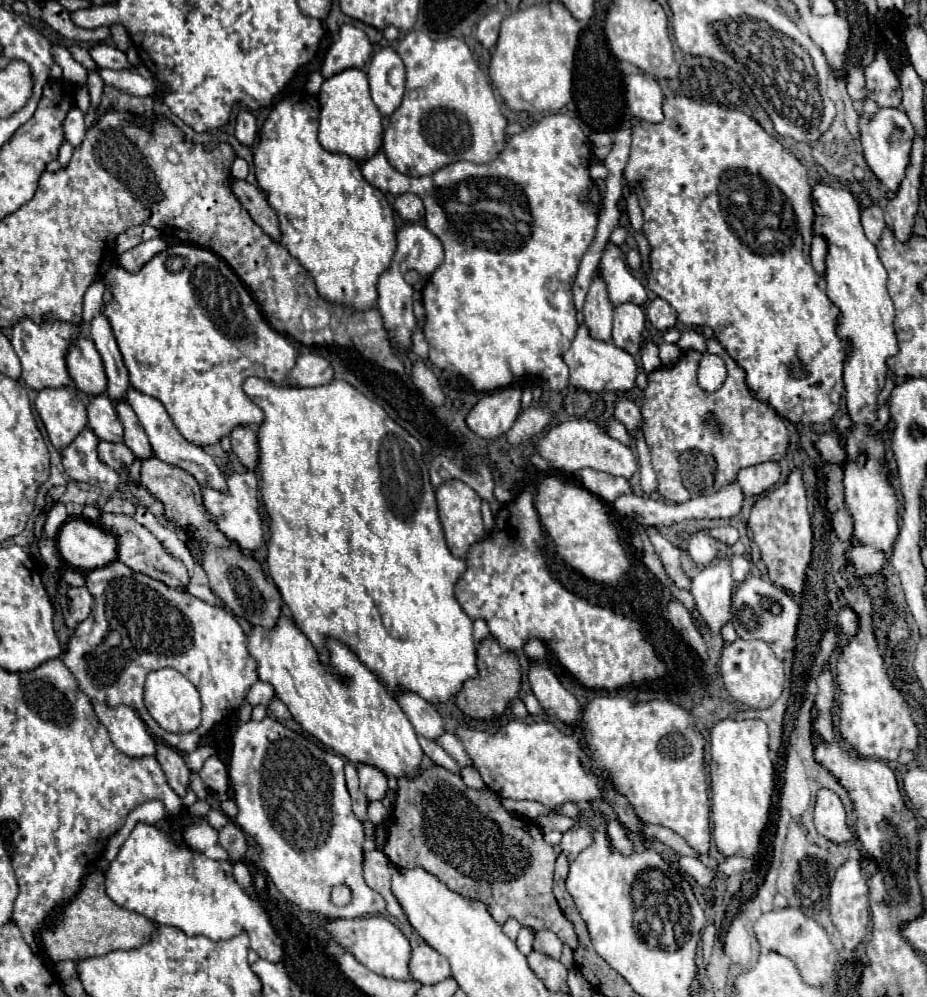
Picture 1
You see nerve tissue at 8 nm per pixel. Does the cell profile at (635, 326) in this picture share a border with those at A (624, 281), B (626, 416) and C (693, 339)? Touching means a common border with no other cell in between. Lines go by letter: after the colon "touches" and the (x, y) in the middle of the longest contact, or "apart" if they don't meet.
A: touches (630, 302)
B: apart
C: apart

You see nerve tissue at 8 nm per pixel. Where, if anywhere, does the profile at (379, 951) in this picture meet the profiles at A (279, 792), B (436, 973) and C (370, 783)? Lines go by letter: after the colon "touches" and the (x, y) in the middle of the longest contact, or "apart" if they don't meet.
A: touches (359, 917)
B: touches (408, 962)
C: apart

